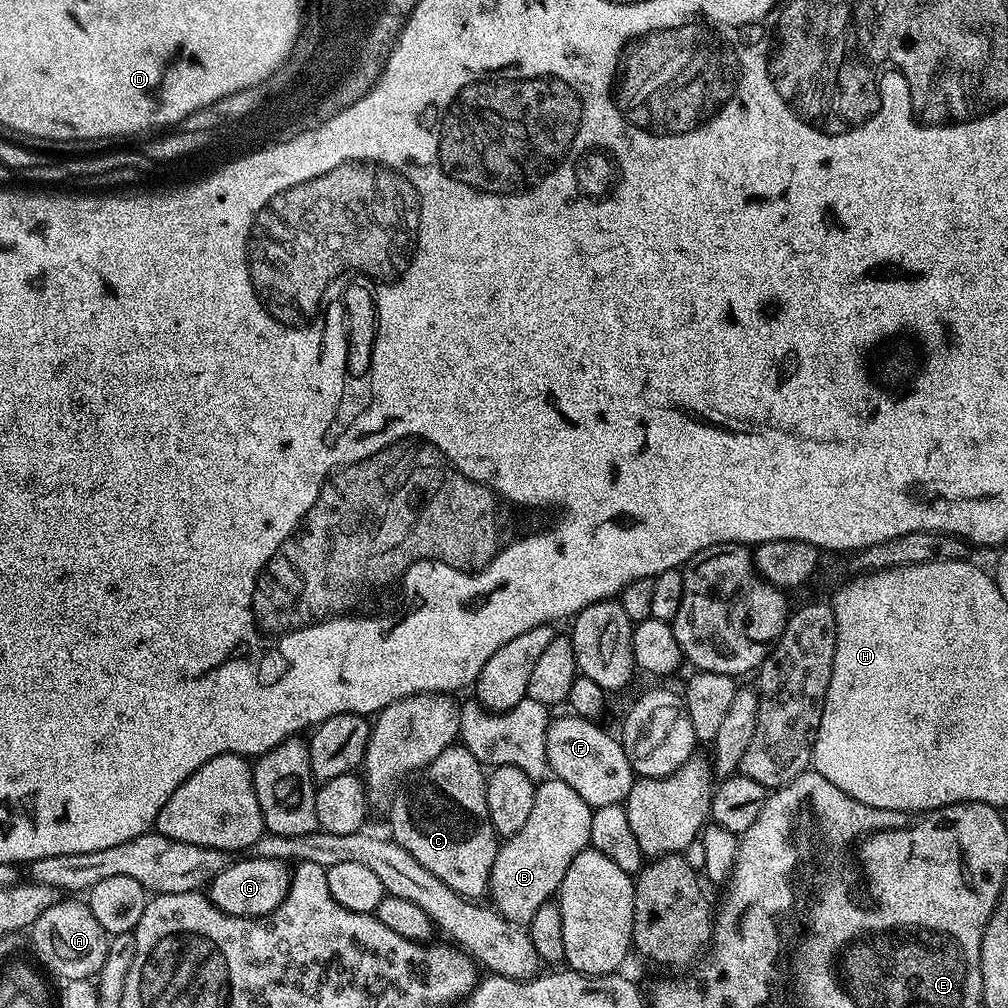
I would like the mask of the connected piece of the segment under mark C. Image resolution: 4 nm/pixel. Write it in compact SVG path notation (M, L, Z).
M453 746L442 750L442 754L423 769L420 778L420 784L414 785L409 792L401 791L390 805L391 839L418 858L418 862L422 862L422 866L426 866L426 870L430 870L434 878L440 878L450 890L463 897L480 898L483 892L489 891L498 847L498 837L490 822L490 806L486 806L486 768L470 750Z

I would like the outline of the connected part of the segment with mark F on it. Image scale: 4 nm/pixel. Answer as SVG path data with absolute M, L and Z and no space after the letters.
M557 715L546 734L546 758L551 775L566 782L566 786L575 790L582 797L582 802L592 808L623 804L632 789L634 773L621 741L615 735L612 737L606 729L599 728L591 719L567 715Z

